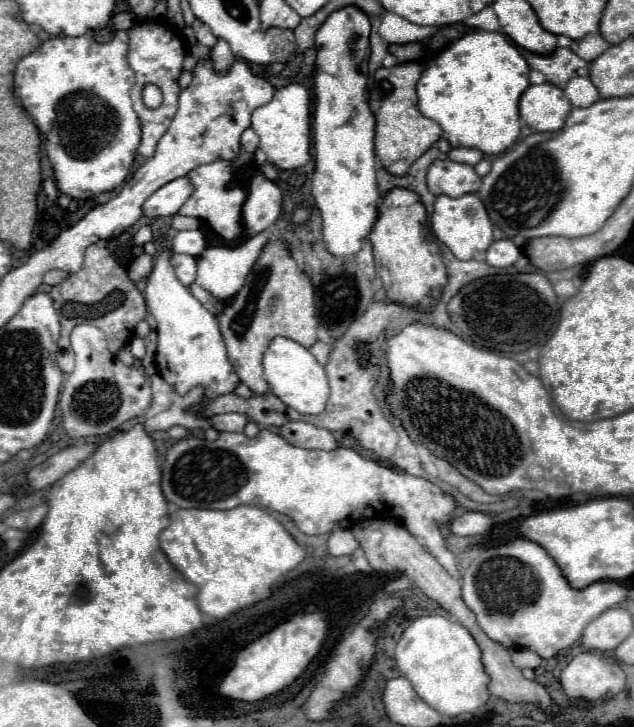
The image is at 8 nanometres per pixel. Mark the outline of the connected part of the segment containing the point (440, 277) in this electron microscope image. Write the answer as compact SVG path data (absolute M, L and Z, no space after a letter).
M389 190L389 194L383 196L383 202L379 206L377 222L375 222L373 230L369 232L377 276L381 278L389 300L401 302L403 306L431 308L439 300L441 288L447 282L447 272L445 272L445 266L443 266L443 260L441 260L441 250L429 248L425 224L427 224L427 210L425 210L421 198L417 198L417 194L413 194L413 190Z

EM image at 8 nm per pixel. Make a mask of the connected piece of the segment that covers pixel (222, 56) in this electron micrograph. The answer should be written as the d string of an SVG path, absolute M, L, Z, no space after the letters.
M219 40L211 48L211 60L213 60L213 64L215 64L217 70L227 70L233 64L235 56L233 56L233 52L231 52L231 48L229 48L229 44L225 40Z

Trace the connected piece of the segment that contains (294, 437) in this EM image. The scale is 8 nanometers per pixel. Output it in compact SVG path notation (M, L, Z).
M287 422L281 426L279 434L293 446L301 448L319 448L319 450L335 450L339 442L329 430L317 428L307 422Z

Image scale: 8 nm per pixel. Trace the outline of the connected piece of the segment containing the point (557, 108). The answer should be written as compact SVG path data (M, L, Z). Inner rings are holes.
M549 82L529 86L519 100L519 114L535 132L555 132L565 124L571 112L571 102L565 92Z

